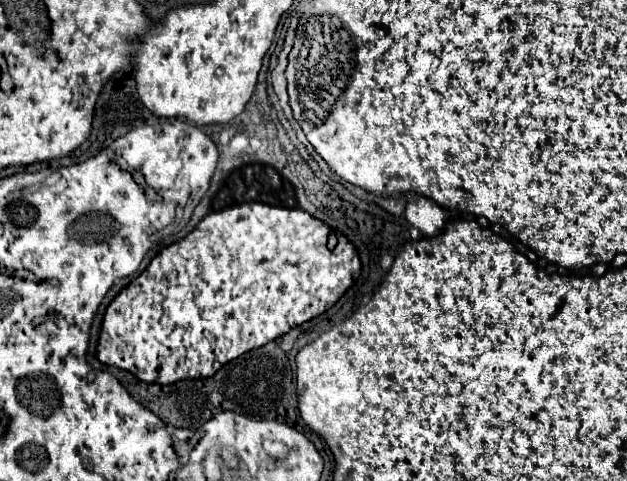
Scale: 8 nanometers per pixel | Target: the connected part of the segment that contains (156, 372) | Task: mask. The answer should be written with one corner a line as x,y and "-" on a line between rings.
247,202
247,204
241,204
241,206
233,206
233,208
227,208
227,210
221,210
221,212
207,214
191,234
187,234
183,240
163,248
151,260
147,270
115,296
115,300
109,304
105,318
103,318
103,332
101,332
99,346
97,346
97,358
103,364
117,366
117,368
133,372
143,382
173,384
173,382
185,380
185,378
213,376
223,364
231,362
233,358
237,358
237,356
241,356
241,354
245,354
253,348
265,346
267,342
287,334
291,328
323,314
327,308
331,308
351,288
351,284
361,274
359,254
355,254
355,246
351,246
351,242
347,238
343,238
343,234
339,234
339,242
333,248
327,246
331,234
333,234
333,230
325,222
319,222
315,216
307,214
305,210
289,210
289,208
269,206
269,204
263,204
263,202

